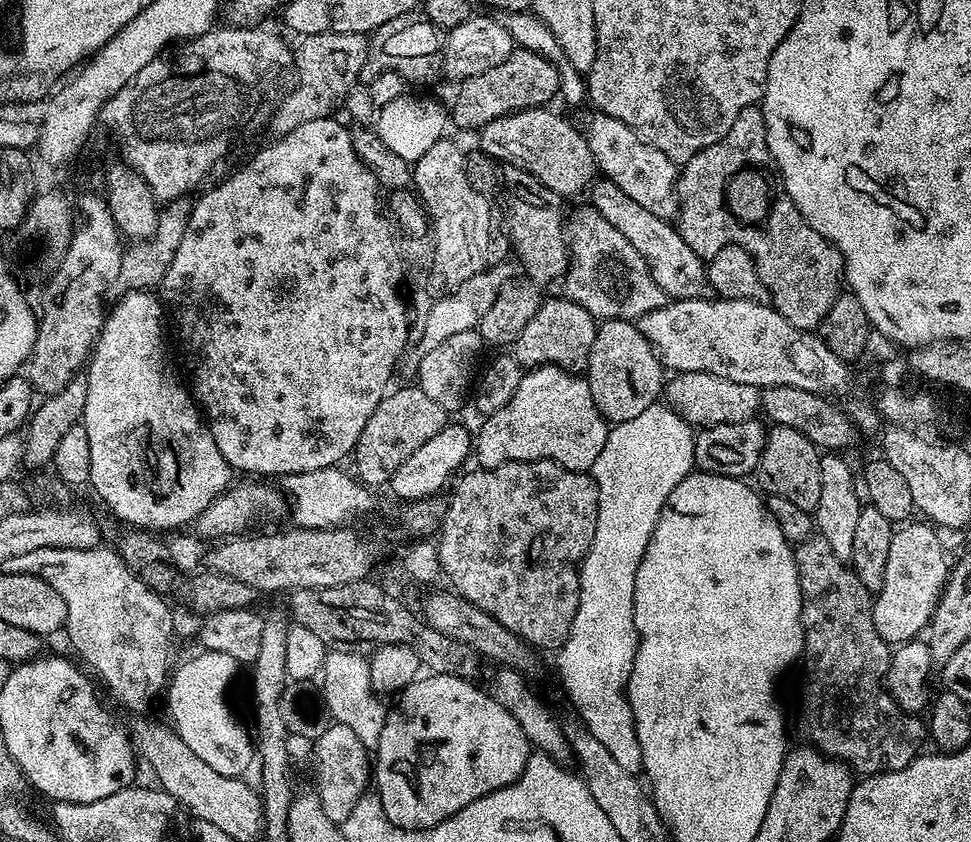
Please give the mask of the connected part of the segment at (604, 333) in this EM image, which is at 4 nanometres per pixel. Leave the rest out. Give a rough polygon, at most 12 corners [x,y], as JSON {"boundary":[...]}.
{"boundary":[[606,320],[586,379],[612,424],[665,391],[657,349],[631,320]]}

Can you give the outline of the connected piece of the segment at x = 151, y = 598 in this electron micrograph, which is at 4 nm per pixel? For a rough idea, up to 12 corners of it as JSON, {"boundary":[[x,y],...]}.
{"boundary":[[115,547],[3,571],[66,602],[72,648],[144,714],[170,679],[172,612]]}

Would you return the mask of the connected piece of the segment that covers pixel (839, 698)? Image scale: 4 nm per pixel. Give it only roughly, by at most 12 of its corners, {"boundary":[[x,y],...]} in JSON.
{"boundary":[[795,545],[800,728],[853,773],[897,772],[926,724],[886,687],[873,593]]}

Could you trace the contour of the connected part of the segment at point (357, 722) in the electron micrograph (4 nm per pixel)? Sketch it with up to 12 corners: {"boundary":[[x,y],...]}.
{"boundary":[[328,650],[318,691],[329,717],[375,749],[388,708],[369,657]]}

